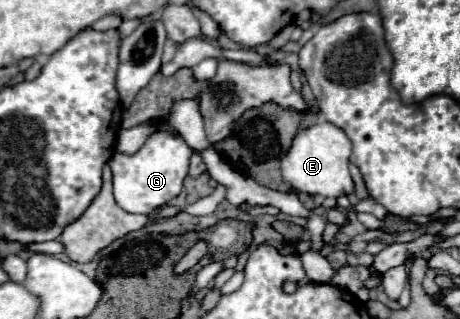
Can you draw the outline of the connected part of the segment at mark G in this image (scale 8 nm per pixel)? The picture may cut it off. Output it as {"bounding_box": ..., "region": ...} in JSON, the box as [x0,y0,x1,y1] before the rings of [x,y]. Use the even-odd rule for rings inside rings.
{"bounding_box":[108,132,194,214],"region":[[[154,132],[136,154],[116,152],[108,162],[114,174],[114,198],[130,214],[152,214],[168,200],[182,192],[182,182],[188,174],[188,162],[194,150],[184,142],[180,134]]]}

